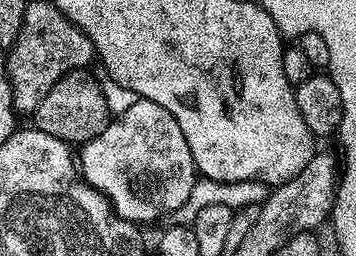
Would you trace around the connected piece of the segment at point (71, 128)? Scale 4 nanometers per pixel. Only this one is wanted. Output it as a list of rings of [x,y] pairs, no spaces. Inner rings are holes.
[[[87,70],[66,72],[57,82],[57,86],[53,86],[53,90],[49,90],[49,94],[45,94],[45,98],[41,98],[41,102],[36,106],[33,113],[34,127],[41,129],[45,134],[53,134],[53,138],[65,141],[68,146],[82,146],[91,139],[97,138],[113,117],[105,102],[105,94],[101,94],[98,79],[94,75],[90,76],[89,73],[90,71]]]

